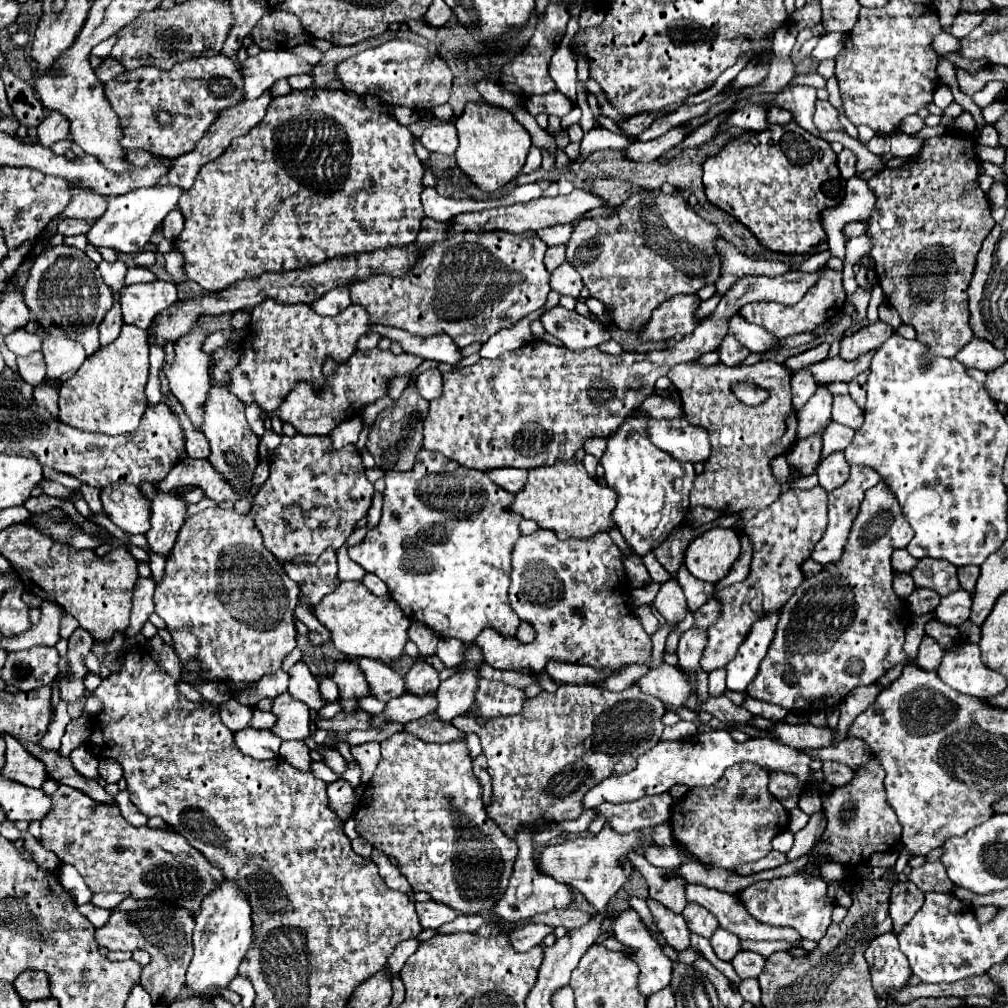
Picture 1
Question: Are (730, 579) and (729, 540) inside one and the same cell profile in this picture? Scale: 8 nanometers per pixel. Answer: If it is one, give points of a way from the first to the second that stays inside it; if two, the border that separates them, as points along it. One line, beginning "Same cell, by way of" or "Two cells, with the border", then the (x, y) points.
Two cells, with the border (714, 585), (727, 576), (734, 561), (737, 561), (741, 549), (741, 532)

